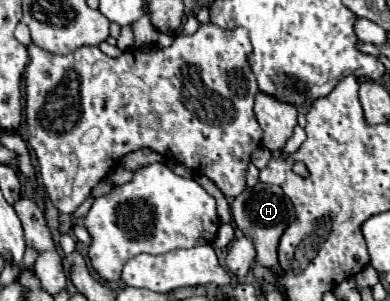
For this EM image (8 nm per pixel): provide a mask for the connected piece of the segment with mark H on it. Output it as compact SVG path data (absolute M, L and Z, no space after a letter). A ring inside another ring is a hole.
M257 183L253 189L245 189L231 203L231 215L233 215L235 225L243 231L243 235L253 241L259 263L267 265L269 269L279 271L279 265L275 265L277 241L283 229L287 229L287 225L295 219L295 209L291 205L291 199L283 193L283 189L279 185L265 185L265 183Z

